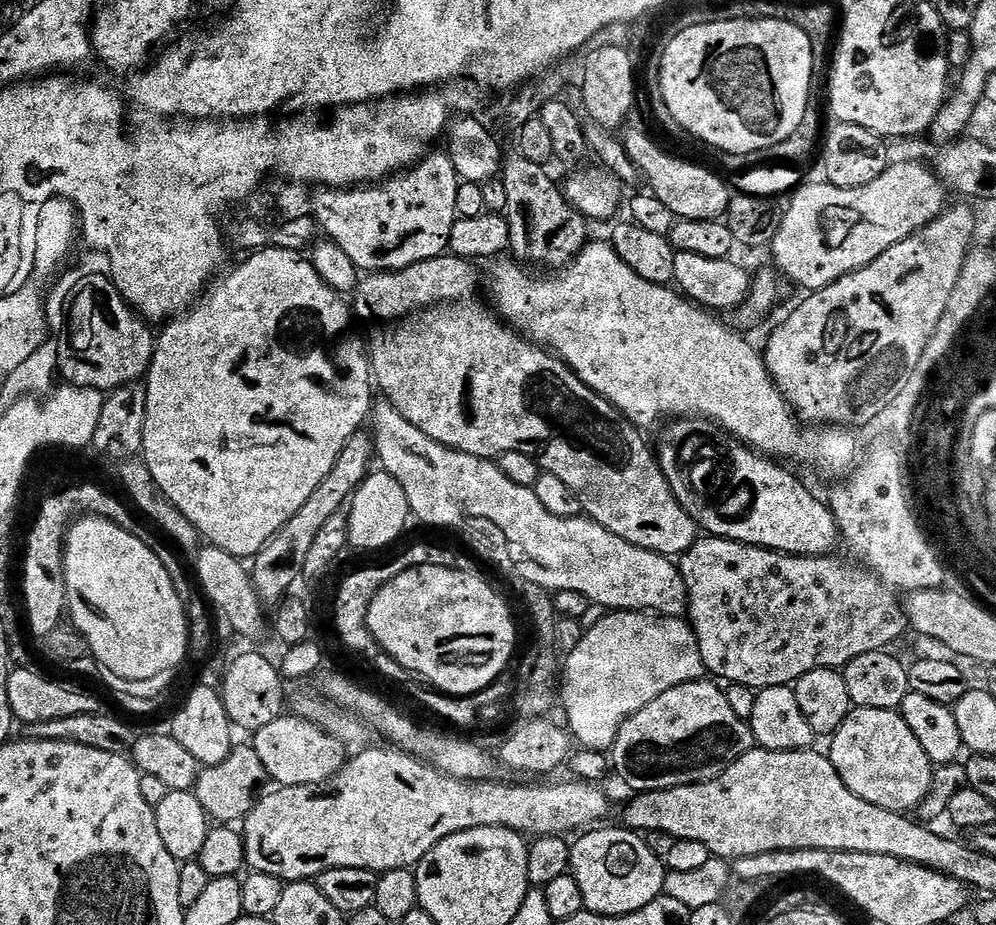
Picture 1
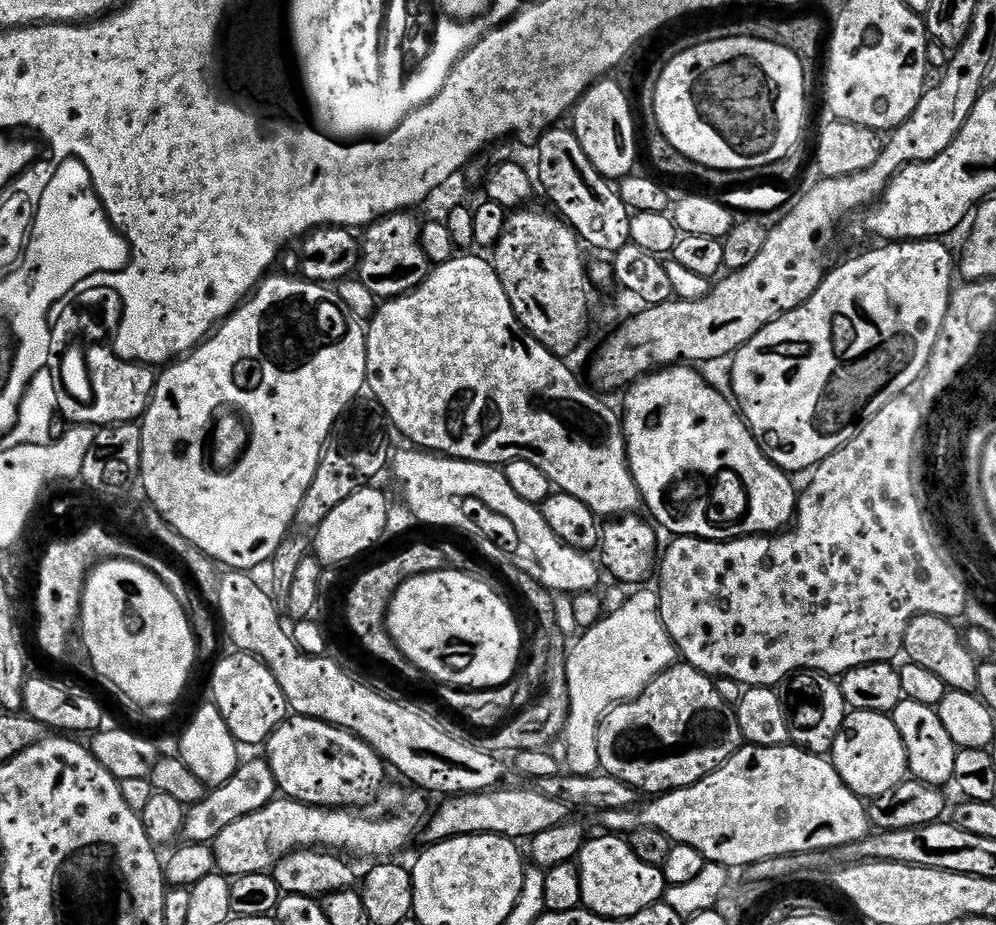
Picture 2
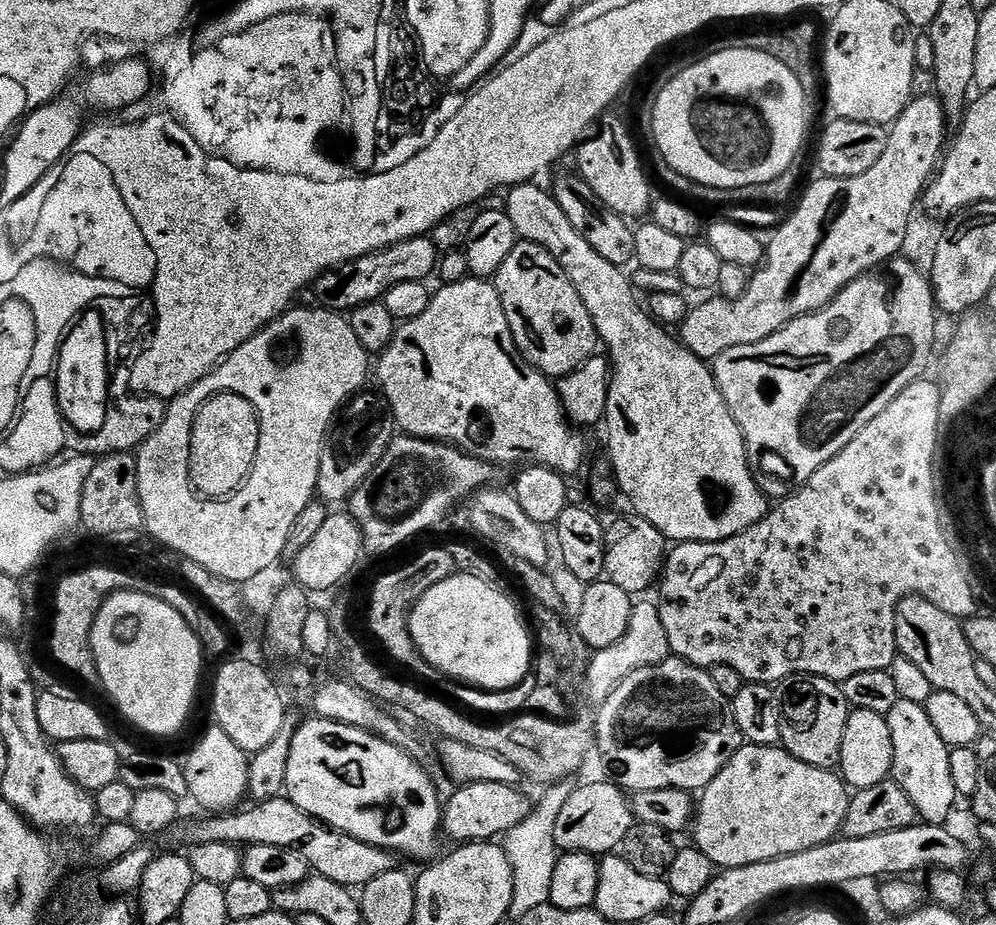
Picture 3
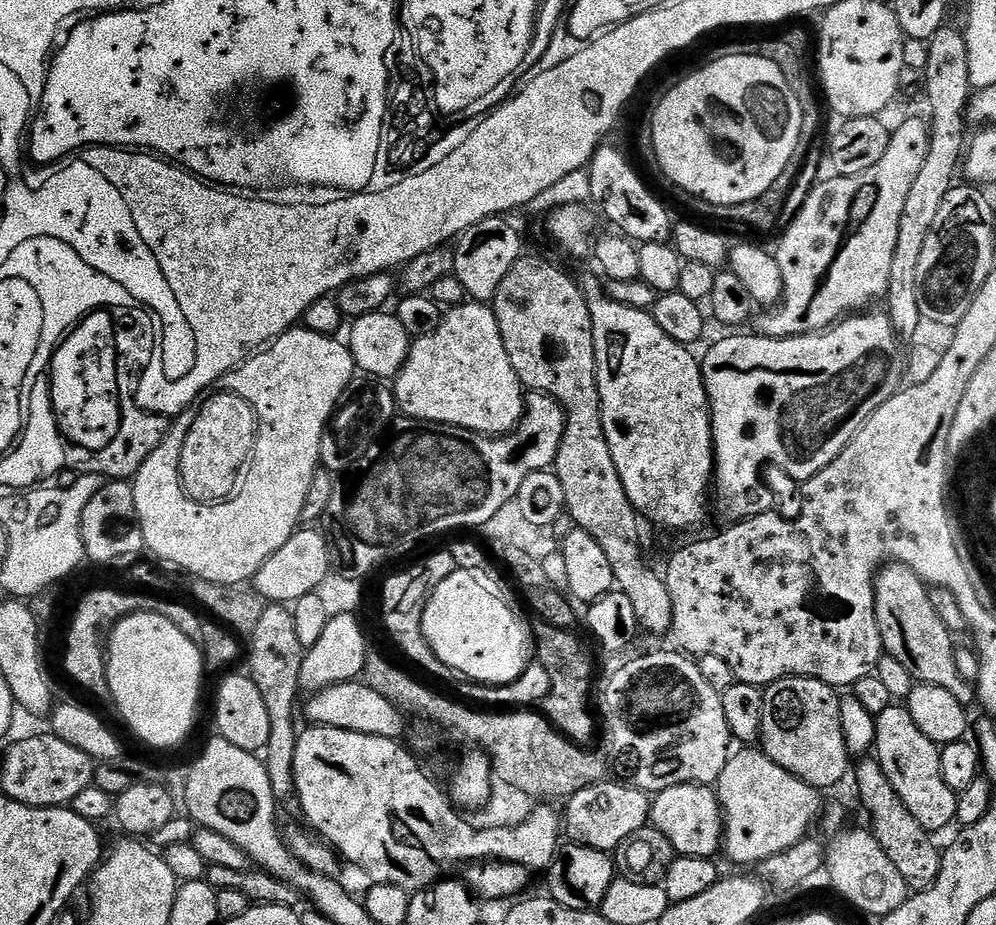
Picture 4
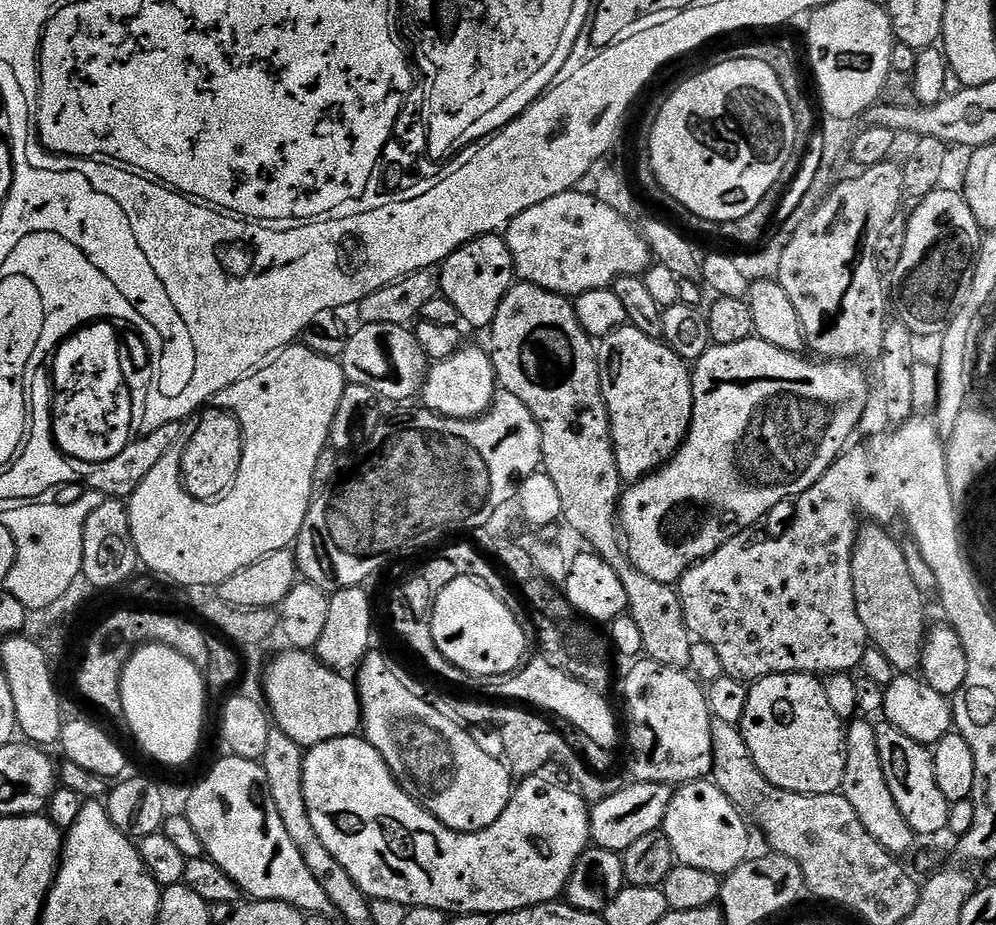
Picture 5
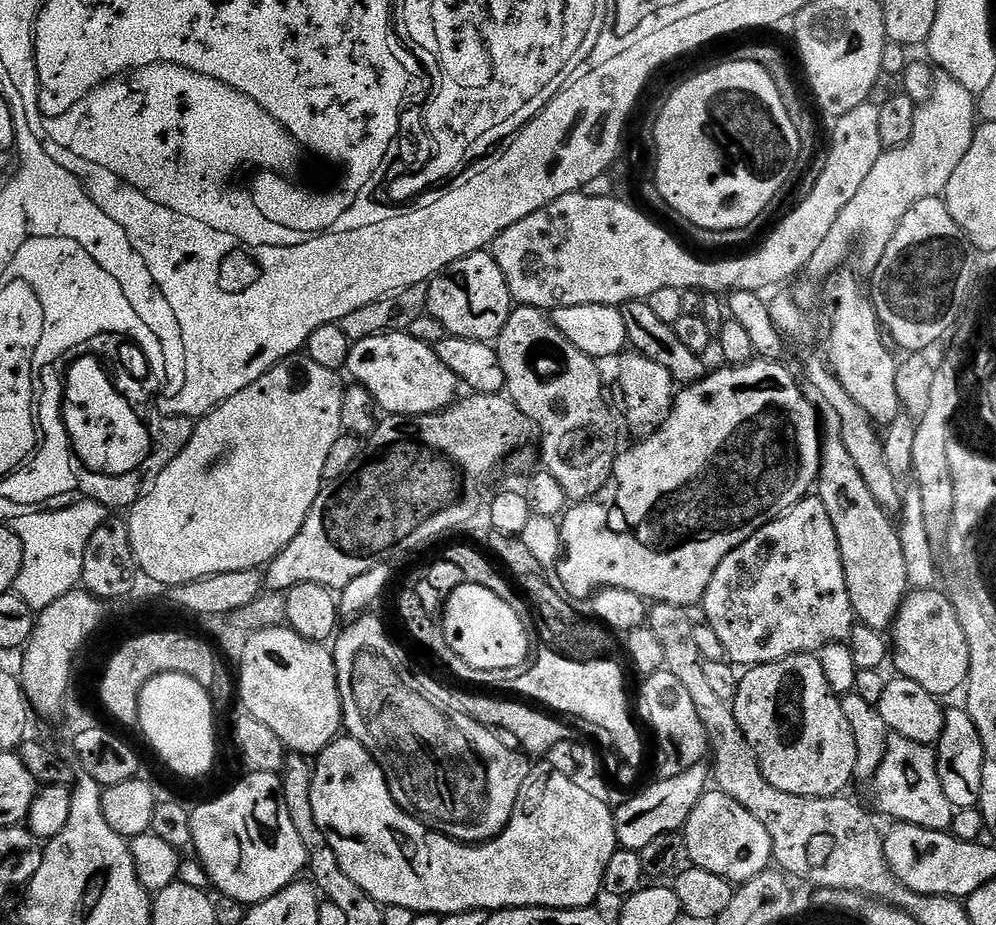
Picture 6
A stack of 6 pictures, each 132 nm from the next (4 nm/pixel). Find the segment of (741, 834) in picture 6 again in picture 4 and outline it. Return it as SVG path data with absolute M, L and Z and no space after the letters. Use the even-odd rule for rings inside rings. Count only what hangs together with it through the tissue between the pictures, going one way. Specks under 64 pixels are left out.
M679 784L655 793L651 797L651 827L657 828L671 842L673 850L681 856L715 857L721 851L724 838L724 814L720 810L720 797L711 787L702 784Z

